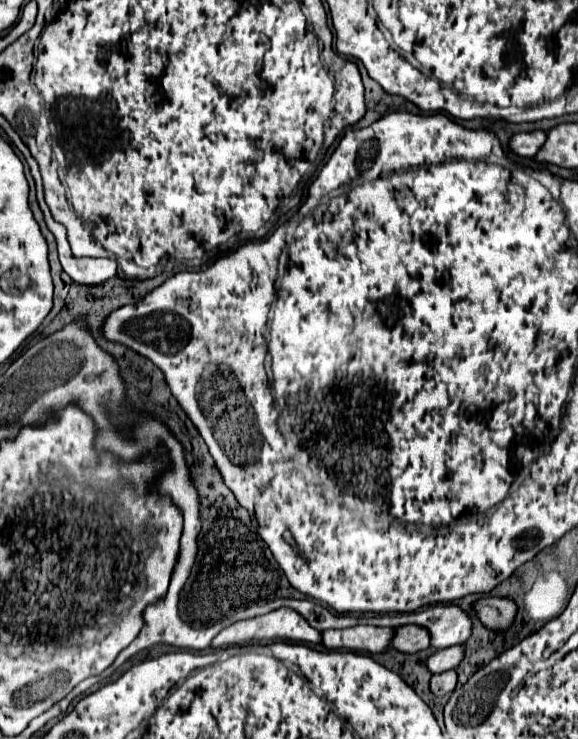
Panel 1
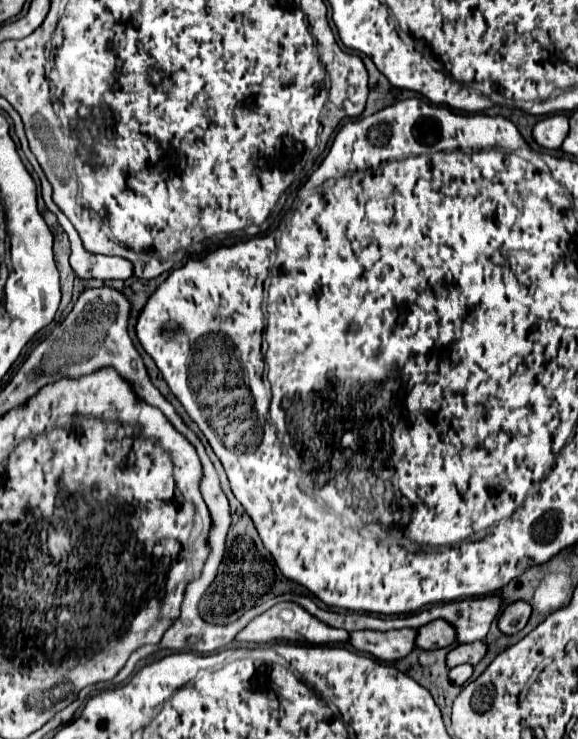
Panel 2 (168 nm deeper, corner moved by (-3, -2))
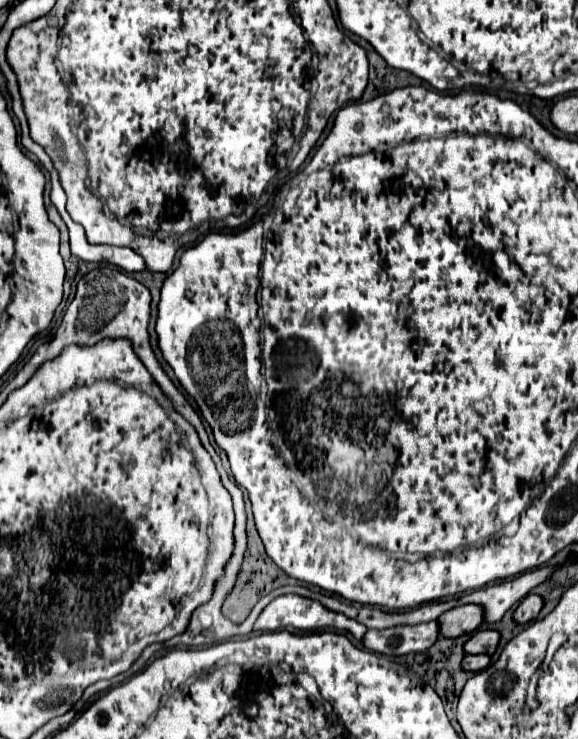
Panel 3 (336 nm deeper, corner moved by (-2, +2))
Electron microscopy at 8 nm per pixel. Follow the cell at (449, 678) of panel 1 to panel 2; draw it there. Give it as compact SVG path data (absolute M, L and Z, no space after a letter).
M457 665L453 669L449 669L449 681L453 681L453 685L465 685L467 679L471 677L473 667L471 665Z

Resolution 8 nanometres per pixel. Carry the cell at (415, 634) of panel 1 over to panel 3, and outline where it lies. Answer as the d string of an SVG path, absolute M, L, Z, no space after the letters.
M460 605L452 611L446 611L440 619L442 637L460 637L476 631L484 623L482 605Z

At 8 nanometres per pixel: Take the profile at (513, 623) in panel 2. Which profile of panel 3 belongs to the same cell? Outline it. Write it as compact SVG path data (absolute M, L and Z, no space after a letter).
M530 593L518 605L518 609L514 613L514 619L518 623L528 623L528 621L532 621L532 619L538 617L538 613L542 611L542 607L544 607L544 599L540 595L536 595L536 593Z

